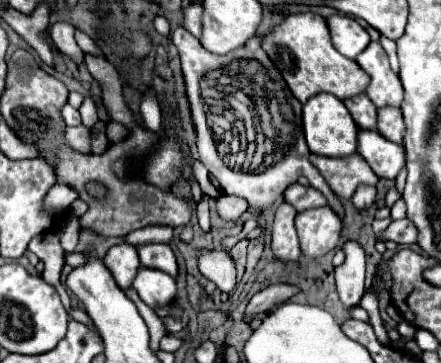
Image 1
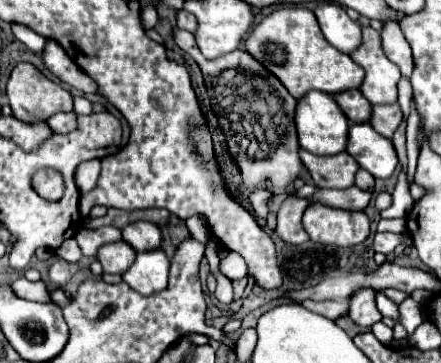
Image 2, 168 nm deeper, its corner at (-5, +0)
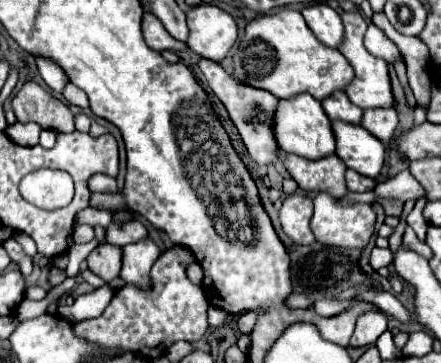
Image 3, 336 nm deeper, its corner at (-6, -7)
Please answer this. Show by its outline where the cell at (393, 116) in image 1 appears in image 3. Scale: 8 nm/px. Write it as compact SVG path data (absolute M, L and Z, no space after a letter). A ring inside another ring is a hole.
M370 108L370 110L364 110L360 126L366 128L370 134L374 134L382 144L388 146L398 126L398 114L394 108L378 108L378 110Z

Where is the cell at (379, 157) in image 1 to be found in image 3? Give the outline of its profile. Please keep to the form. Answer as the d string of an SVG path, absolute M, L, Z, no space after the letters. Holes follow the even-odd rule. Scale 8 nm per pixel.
M332 122L332 132L336 136L334 154L338 154L348 168L368 178L376 178L380 174L386 148L376 136L370 136L362 126L346 122Z

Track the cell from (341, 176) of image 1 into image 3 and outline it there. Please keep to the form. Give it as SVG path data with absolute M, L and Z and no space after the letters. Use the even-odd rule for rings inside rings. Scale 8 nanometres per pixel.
M282 154L282 164L302 190L320 190L336 198L342 198L348 192L344 184L346 164L336 154L314 162L296 154Z

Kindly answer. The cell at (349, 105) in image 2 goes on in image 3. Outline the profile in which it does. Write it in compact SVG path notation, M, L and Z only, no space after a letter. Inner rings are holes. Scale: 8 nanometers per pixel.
M342 90L332 92L332 96L322 102L322 108L330 120L342 120L350 124L360 124L362 120L362 108L354 106Z

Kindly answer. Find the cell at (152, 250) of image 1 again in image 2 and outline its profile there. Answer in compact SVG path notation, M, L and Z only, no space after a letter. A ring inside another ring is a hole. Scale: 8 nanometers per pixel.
M137 221L133 225L127 225L123 229L123 239L141 253L153 251L153 249L161 249L163 245L163 237L157 225L149 223L149 221Z

